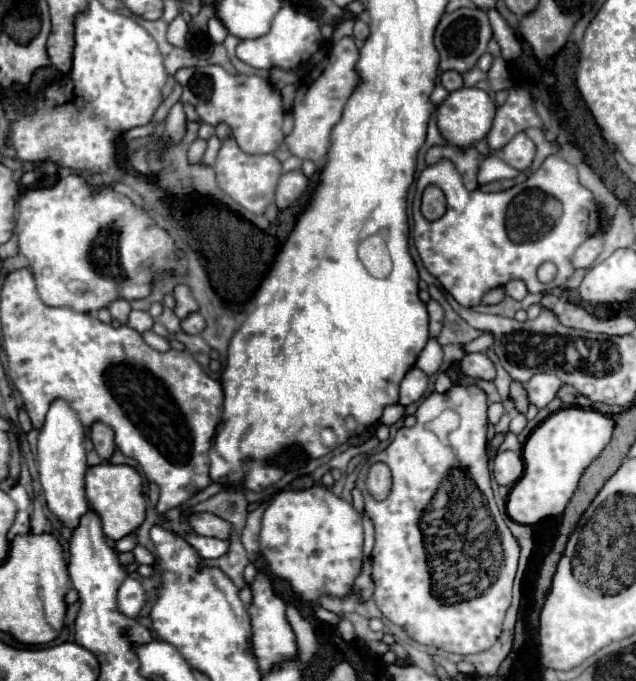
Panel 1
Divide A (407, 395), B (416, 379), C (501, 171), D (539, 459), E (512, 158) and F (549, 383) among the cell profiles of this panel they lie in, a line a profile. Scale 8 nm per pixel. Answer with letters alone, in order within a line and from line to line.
A B
C
D
E
F

